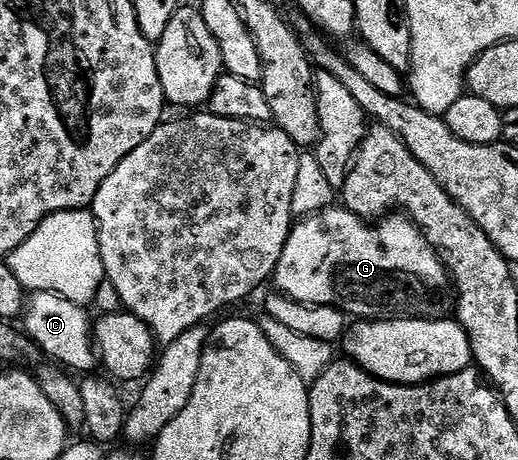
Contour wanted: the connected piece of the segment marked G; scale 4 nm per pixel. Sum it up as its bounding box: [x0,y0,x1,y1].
[272,205,452,321]

